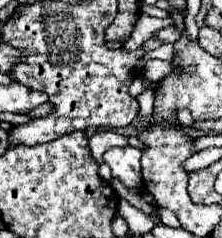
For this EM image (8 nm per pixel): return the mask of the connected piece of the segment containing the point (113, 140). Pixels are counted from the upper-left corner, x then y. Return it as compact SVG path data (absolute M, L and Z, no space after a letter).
M99 130L95 132L91 138L89 138L89 148L91 148L91 154L93 158L101 164L103 162L103 152L107 152L109 148L113 146L127 146L127 140L113 132L113 130Z

